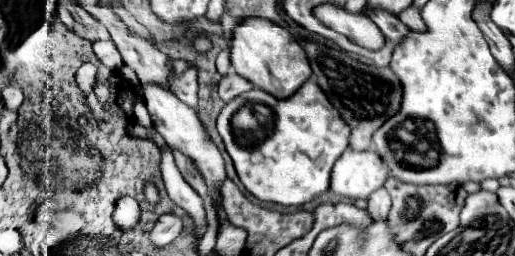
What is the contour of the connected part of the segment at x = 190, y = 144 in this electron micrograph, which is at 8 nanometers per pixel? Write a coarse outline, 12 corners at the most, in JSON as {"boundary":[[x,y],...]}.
{"boundary":[[142,84],[154,130],[200,168],[216,200],[224,160],[196,112]]}

